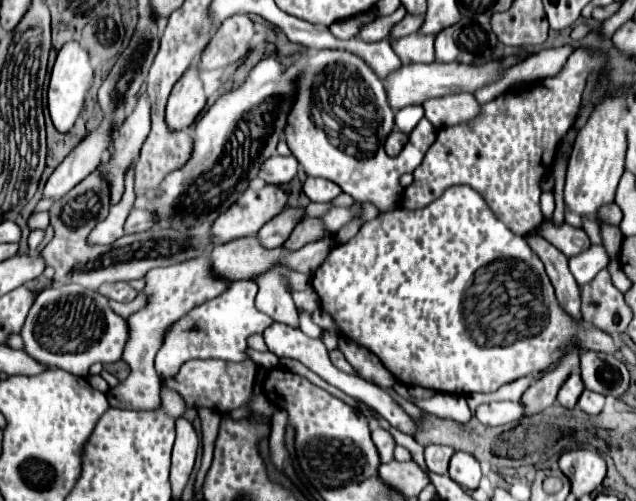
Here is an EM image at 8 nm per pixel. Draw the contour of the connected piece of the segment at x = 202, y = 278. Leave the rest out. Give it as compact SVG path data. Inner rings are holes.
M206 257L200 259L188 259L176 265L168 267L156 267L146 273L146 285L142 289L146 297L146 305L132 313L128 323L128 341L124 345L122 359L130 365L132 373L126 381L122 381L118 387L108 391L108 399L112 407L118 409L148 409L154 411L162 405L160 399L160 377L154 369L154 355L162 345L162 337L168 331L168 327L186 315L190 307L196 307L198 303L204 303L206 299L212 299L214 295L220 295L226 289L226 283L218 283L218 279L210 279L210 271L206 271Z

